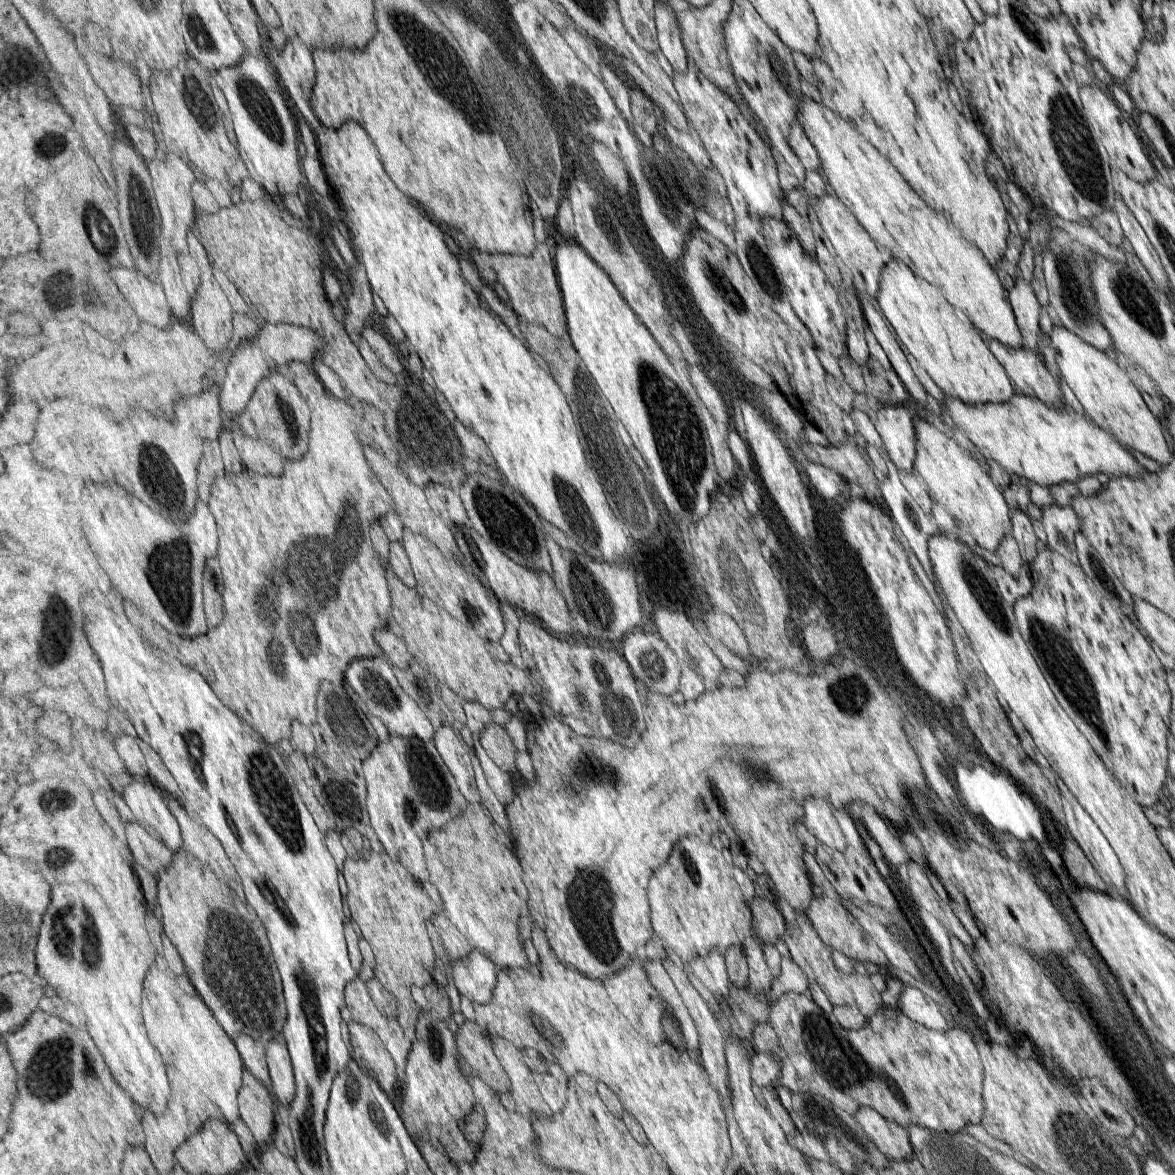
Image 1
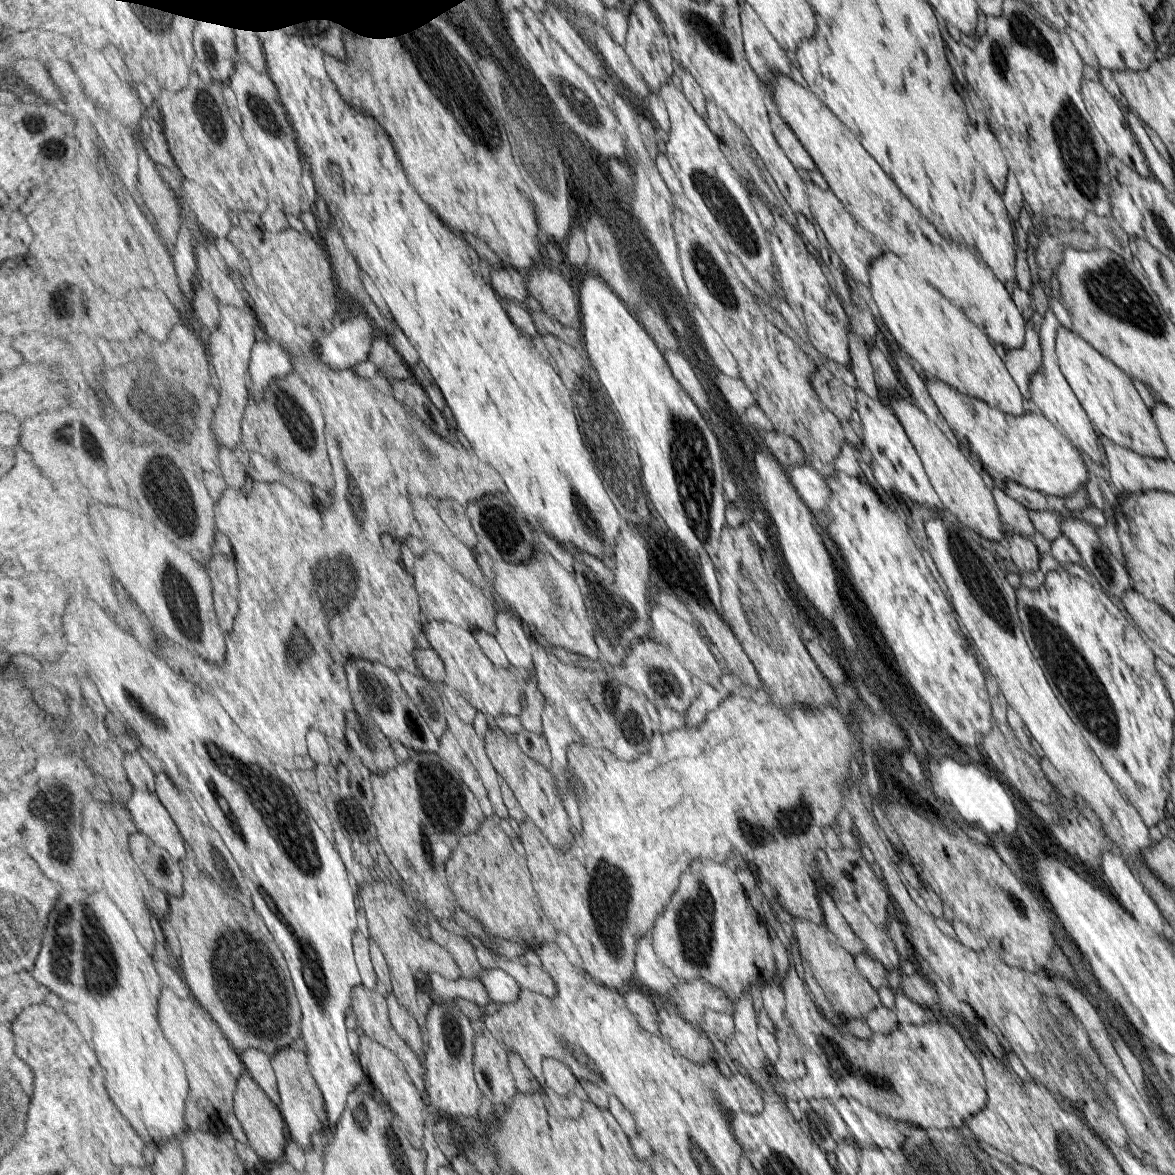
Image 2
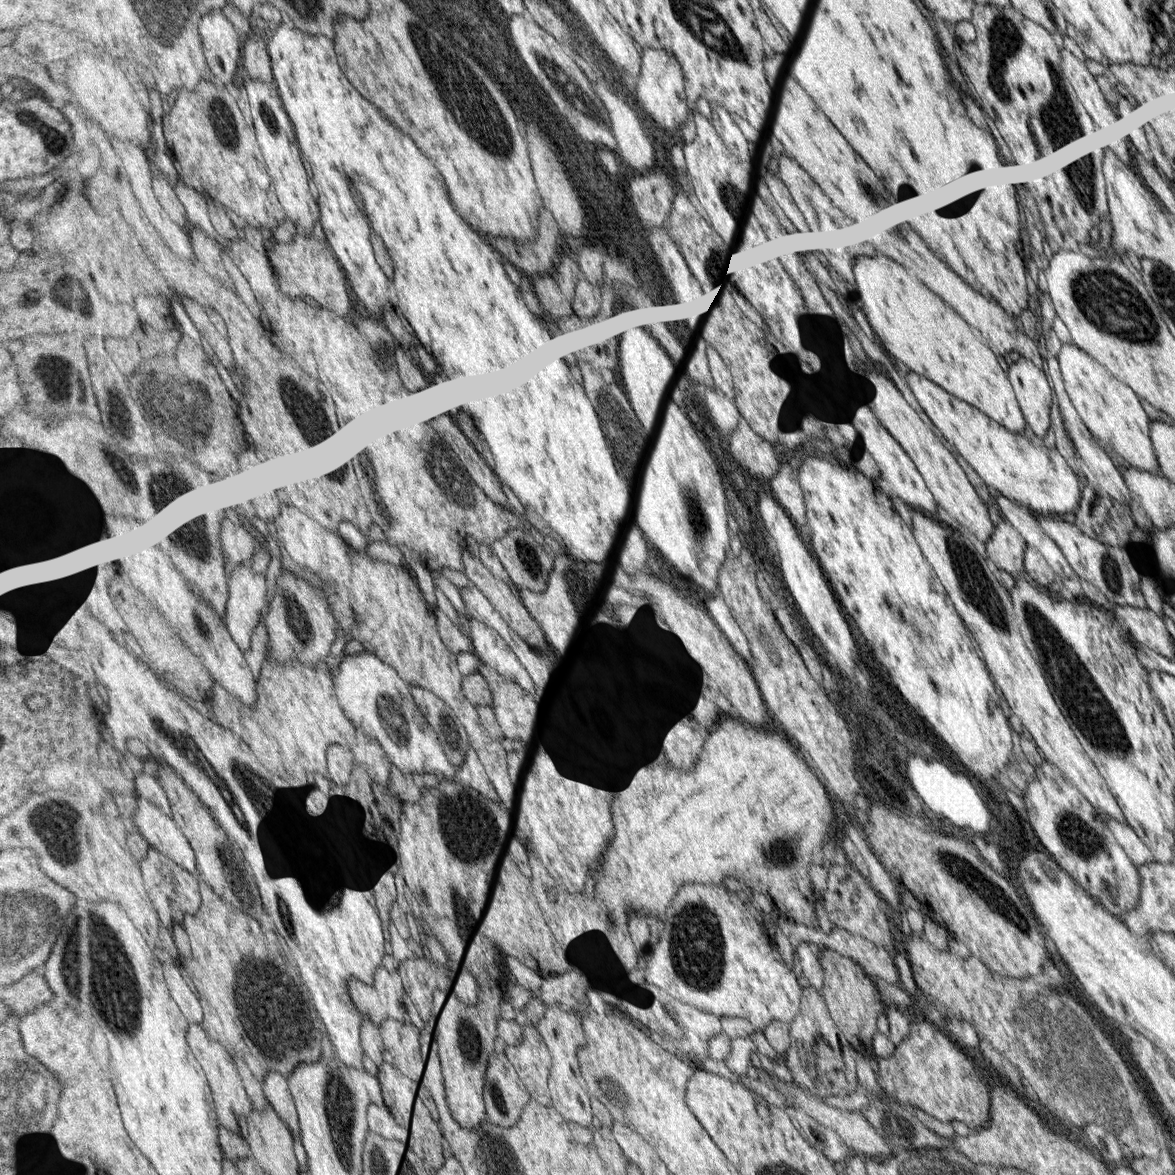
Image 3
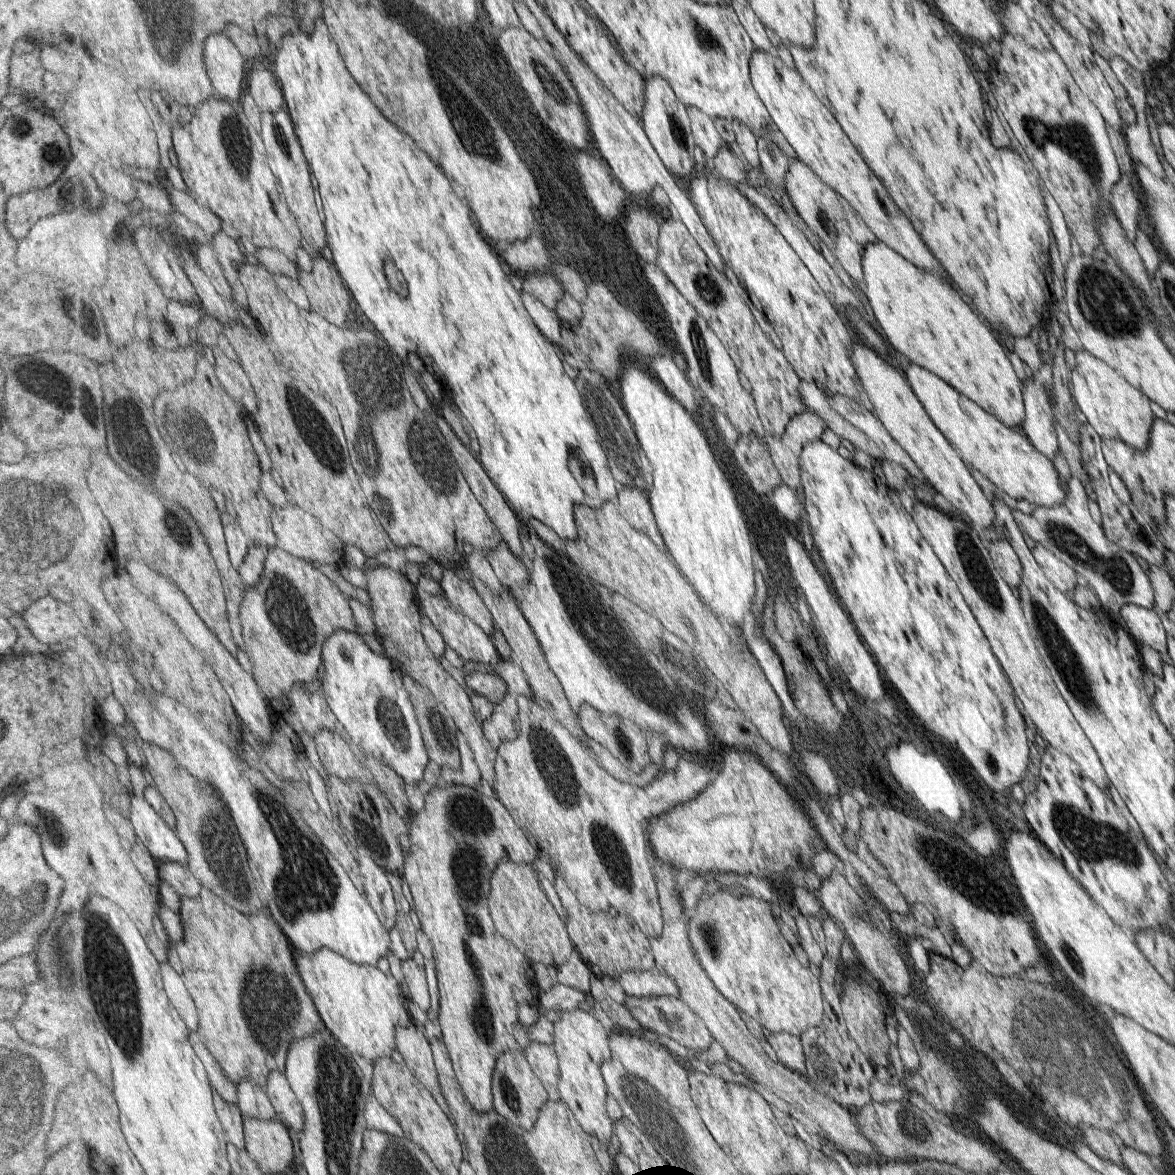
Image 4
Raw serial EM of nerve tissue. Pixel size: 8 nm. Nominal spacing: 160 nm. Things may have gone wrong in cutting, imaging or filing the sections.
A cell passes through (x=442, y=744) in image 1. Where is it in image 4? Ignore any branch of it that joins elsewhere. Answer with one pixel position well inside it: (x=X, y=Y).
(x=471, y=774)

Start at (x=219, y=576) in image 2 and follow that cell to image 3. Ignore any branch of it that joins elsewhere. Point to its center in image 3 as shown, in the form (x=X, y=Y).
(x=248, y=590)

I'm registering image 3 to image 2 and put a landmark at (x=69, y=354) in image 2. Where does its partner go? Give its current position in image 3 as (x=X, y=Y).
(x=66, y=343)

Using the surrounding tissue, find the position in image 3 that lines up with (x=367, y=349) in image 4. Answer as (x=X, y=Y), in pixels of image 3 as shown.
(x=371, y=341)

